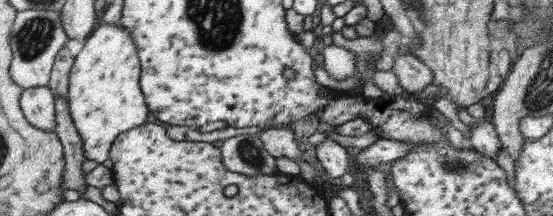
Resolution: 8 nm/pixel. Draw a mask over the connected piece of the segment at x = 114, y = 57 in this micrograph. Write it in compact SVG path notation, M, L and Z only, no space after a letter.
M101 23L86 36L85 45L77 52L70 69L68 92L65 95L69 119L83 141L83 155L87 160L94 160L97 164L107 160L111 142L118 134L144 124L148 111L138 86L139 76L140 63L133 37L121 23Z

